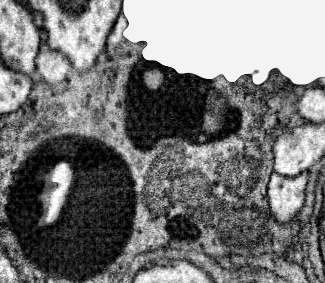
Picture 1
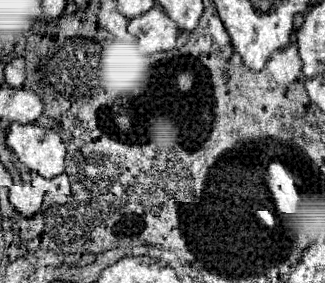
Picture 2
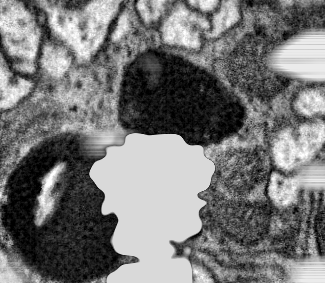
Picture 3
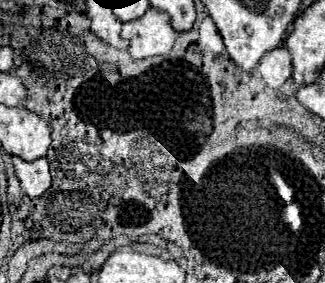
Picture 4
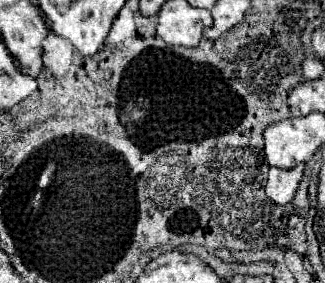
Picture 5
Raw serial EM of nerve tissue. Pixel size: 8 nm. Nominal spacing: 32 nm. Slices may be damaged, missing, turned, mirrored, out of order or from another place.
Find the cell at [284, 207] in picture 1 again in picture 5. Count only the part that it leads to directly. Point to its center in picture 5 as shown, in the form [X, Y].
[283, 184]

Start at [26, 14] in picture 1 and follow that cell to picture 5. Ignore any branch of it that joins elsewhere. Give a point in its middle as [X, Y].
[22, 26]

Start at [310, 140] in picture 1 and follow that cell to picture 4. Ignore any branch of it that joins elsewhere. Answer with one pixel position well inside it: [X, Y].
[22, 134]

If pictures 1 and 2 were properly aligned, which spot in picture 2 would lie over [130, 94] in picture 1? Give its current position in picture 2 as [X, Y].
[207, 96]

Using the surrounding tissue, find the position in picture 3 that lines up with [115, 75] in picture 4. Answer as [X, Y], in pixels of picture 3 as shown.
[217, 65]

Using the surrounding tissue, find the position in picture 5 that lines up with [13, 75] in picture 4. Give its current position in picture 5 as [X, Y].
[303, 85]

